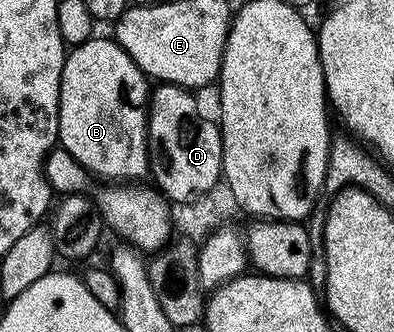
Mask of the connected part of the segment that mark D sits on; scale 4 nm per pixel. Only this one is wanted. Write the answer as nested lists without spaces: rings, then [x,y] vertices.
[[[155,85],[150,91],[150,109],[146,111],[146,141],[150,143],[153,185],[174,204],[196,201],[222,178],[222,131],[219,123],[209,122],[190,94],[193,93],[189,89],[180,86]]]

